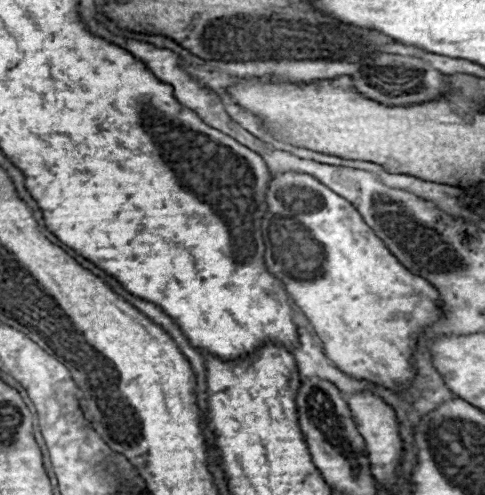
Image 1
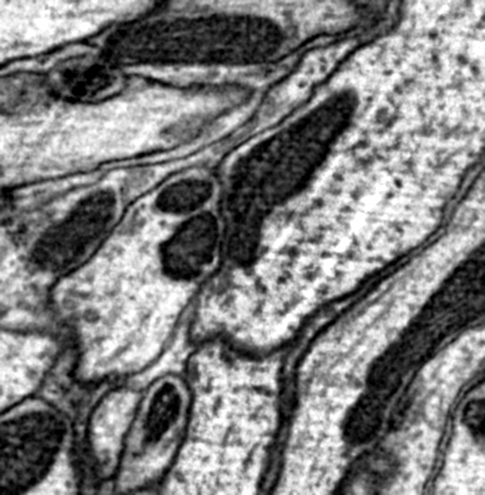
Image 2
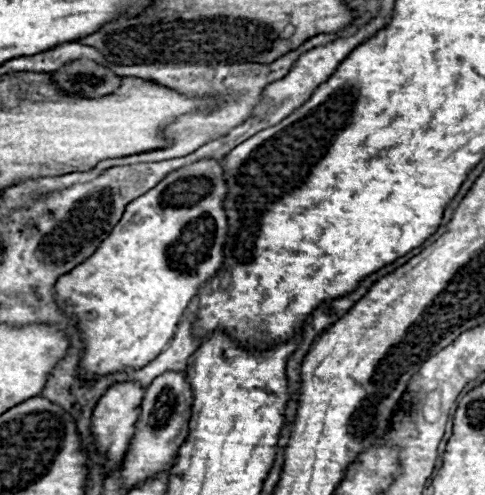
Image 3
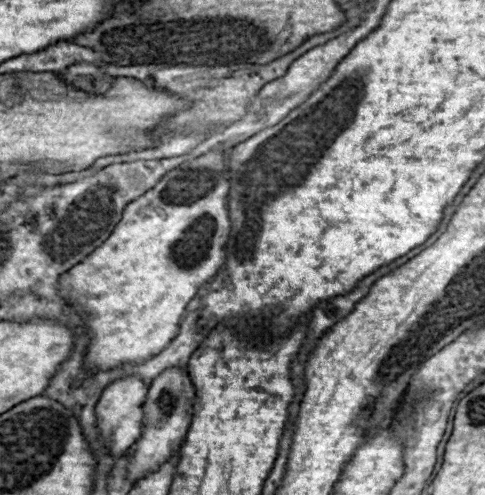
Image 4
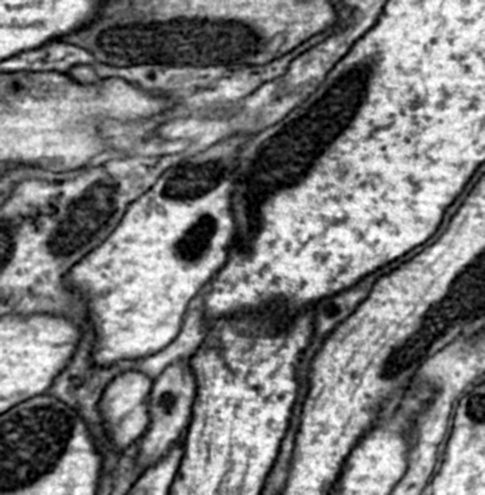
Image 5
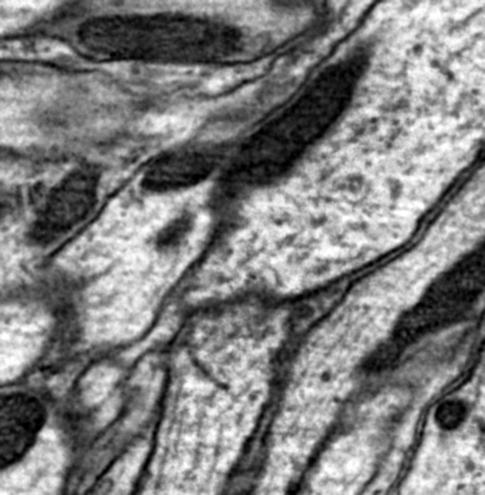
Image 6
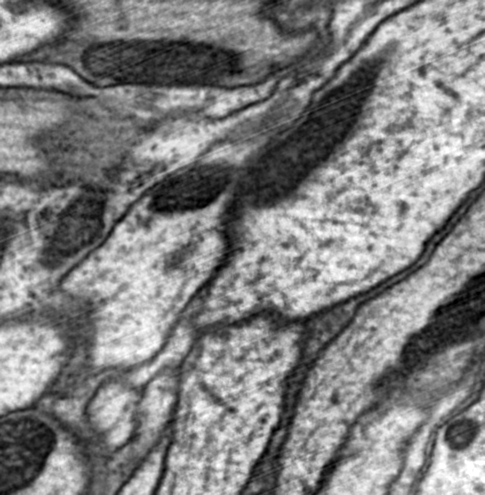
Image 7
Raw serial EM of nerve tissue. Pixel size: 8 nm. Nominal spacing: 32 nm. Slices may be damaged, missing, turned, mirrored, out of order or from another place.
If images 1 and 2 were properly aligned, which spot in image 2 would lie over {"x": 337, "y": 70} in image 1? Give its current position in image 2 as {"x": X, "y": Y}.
{"x": 147, "y": 70}

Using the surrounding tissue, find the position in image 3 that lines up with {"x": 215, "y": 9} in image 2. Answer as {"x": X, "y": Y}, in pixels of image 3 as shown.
{"x": 215, "y": 9}

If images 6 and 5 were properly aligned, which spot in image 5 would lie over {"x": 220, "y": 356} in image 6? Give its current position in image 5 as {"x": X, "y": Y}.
{"x": 249, "y": 358}

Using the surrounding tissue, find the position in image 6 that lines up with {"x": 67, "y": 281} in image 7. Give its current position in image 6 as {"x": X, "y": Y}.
{"x": 60, "y": 255}

